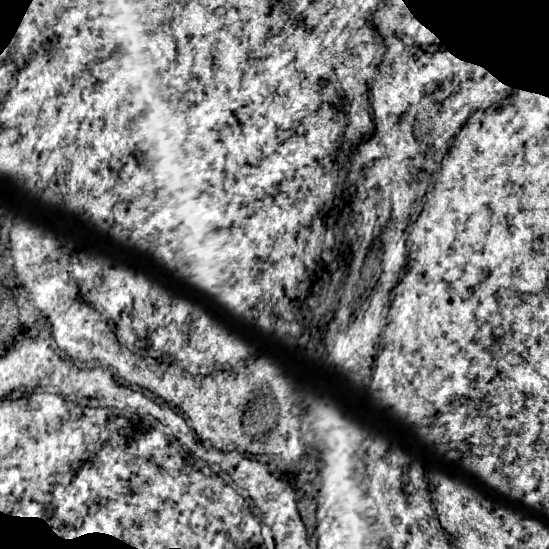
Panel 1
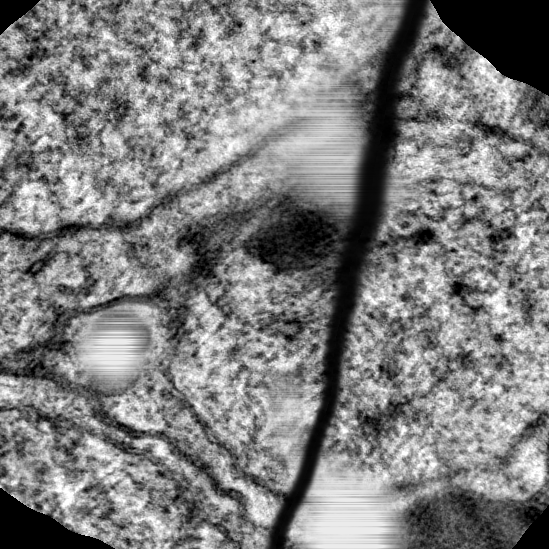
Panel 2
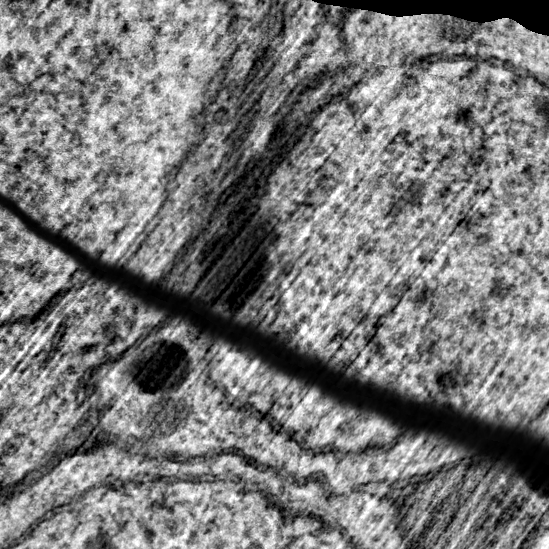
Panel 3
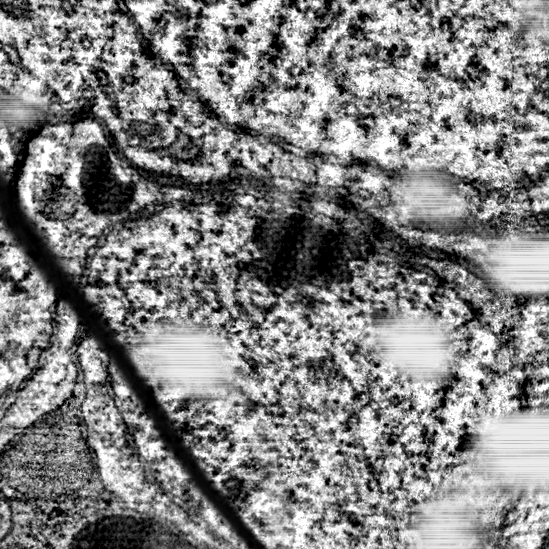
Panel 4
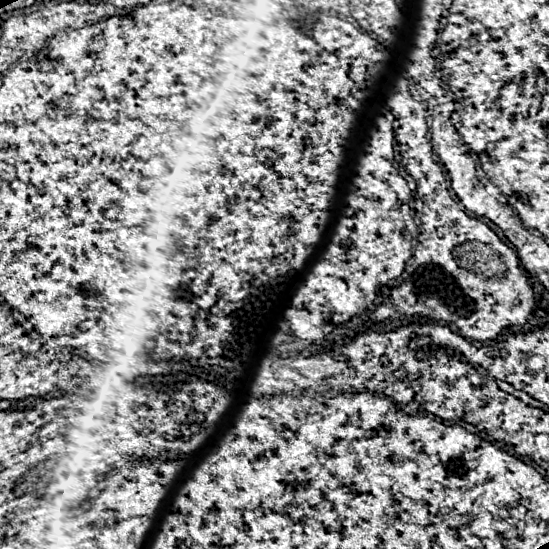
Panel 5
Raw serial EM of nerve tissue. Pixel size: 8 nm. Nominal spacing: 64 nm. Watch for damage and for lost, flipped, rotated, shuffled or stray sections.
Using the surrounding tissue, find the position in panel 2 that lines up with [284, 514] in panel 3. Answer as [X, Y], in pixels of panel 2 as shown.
[192, 512]

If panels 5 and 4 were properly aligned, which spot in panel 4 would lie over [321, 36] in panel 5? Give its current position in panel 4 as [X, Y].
[177, 473]

